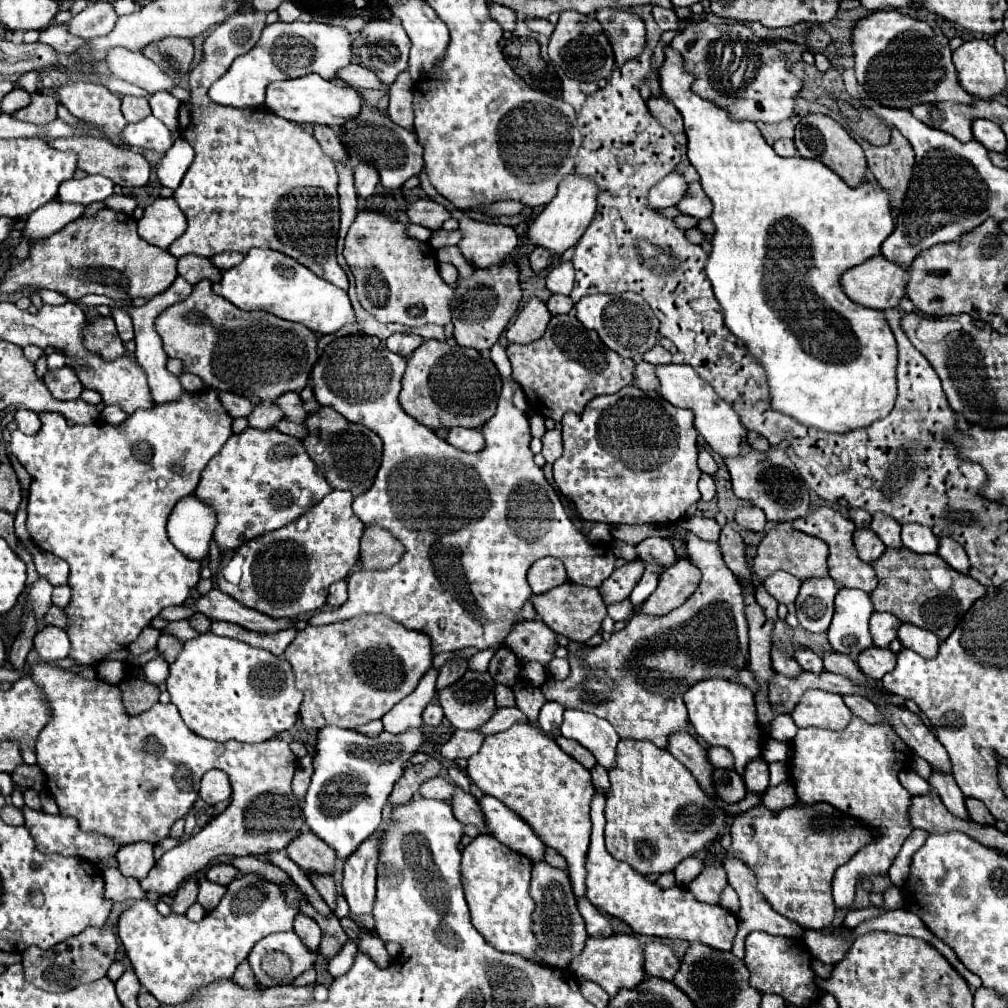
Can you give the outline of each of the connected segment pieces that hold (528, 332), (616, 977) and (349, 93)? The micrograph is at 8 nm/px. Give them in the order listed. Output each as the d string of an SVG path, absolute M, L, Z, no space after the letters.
M531 296L523 304L515 322L507 328L507 334L505 334L507 342L509 344L529 344L537 340L545 332L549 318L551 314L547 312L547 306L537 296Z
M615 934L607 940L589 938L583 952L571 960L569 968L575 976L599 984L609 996L613 996L621 988L635 988L645 976L645 972L643 972L643 950L641 950L637 938L629 936L629 934Z
M307 74L303 78L271 82L267 86L265 106L269 112L291 122L341 126L347 118L357 116L357 112L361 110L361 98L357 90L351 86L343 86L335 80L323 80L319 74Z

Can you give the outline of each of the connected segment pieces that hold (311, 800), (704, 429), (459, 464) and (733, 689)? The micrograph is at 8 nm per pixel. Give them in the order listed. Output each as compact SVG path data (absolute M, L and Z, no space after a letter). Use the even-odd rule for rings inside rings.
M325 726L319 730L317 754L313 760L315 772L313 772L309 790L305 794L303 816L309 830L315 836L319 836L325 844L329 844L337 852L339 860L347 860L371 834L375 834L375 830L381 824L381 810L391 794L393 784L401 778L409 758L419 750L423 742L425 742L425 736L419 728L409 730L405 734L381 732L377 738L369 738L355 730L343 730L337 726Z
M661 364L661 366L655 366L655 374L659 378L659 390L657 392L667 402L671 402L673 406L689 408L695 414L695 428L697 428L697 432L723 458L739 456L741 452L747 452L749 446L753 446L755 450L761 450L761 452L765 452L769 448L769 442L761 434L757 434L753 430L747 432L743 428L743 424L739 422L737 412L723 398L719 398L715 394L715 390L705 380L701 380L697 376L697 372L693 372L691 366L687 366L687 364ZM745 432L747 432L747 440L745 440Z
M365 334L333 340L325 346L313 368L313 394L317 402L321 406L335 408L351 422L371 428L383 440L383 460L375 482L365 494L355 498L353 512L365 526L377 524L391 532L403 544L405 554L387 570L363 568L353 572L349 576L349 600L331 612L317 612L309 618L309 622L327 624L361 614L385 614L403 624L407 630L427 634L431 638L433 656L467 646L477 650L501 648L511 628L521 620L519 614L523 604L533 594L525 579L533 562L545 556L555 556L565 564L571 582L597 588L615 570L611 546L589 544L587 538L573 528L557 492L545 480L543 470L535 466L530 449L532 435L529 432L529 418L513 404L513 380L503 380L497 412L487 424L483 424L481 432L485 438L485 448L477 454L465 454L449 446L433 430L425 428L401 410L397 394L403 370L403 356L383 350L383 342L379 338Z
M707 678L697 682L691 690L685 692L685 704L689 712L689 722L695 728L697 736L701 736L707 744L725 746L735 758L735 772L743 774L745 766L753 760L753 744L755 744L755 698L753 692L737 682L723 678Z

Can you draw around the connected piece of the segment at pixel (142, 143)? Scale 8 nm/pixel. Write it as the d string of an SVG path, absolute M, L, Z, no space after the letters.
M147 116L141 122L135 124L127 124L121 132L119 138L129 144L131 148L147 148L147 150L155 150L159 154L165 154L171 146L173 146L173 136L169 132L169 128L157 120L155 116Z

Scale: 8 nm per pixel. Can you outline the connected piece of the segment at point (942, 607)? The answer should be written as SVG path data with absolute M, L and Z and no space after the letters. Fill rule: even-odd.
M859 528L855 530L855 548L859 552L859 558L865 562L873 562L873 570L879 578L877 588L871 592L871 600L875 606L875 614L871 616L871 636L875 646L889 646L897 638L897 630L901 622L911 622L915 626L921 626L933 634L937 634L941 640L945 640L957 626L957 622L963 618L963 614L971 608L971 604L985 594L985 586L981 586L977 580L973 580L969 574L953 570L949 564L945 564L937 554L917 554L907 548L887 548L879 540L879 536L871 528ZM933 566L945 568L953 582L947 592L941 592L935 588L935 584L929 578L929 570Z

